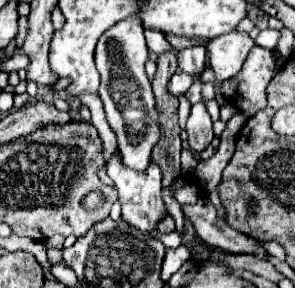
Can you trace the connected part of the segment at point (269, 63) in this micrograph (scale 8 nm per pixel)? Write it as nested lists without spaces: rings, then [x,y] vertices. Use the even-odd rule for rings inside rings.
[[[255,45],[243,63],[243,69],[237,73],[237,77],[225,81],[223,89],[237,89],[233,103],[247,115],[253,115],[267,105],[265,89],[275,73],[277,65],[271,51]]]

